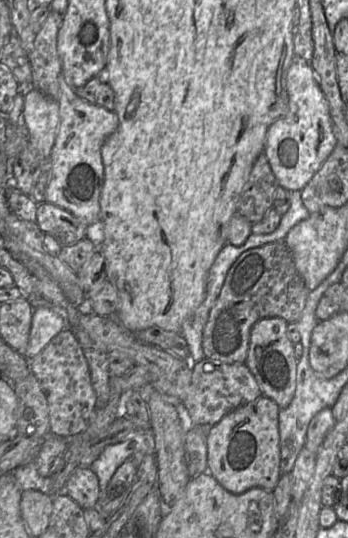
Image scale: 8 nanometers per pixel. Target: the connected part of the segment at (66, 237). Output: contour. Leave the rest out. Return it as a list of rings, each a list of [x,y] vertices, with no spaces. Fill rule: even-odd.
[[[47,201],[37,204],[36,223],[43,233],[52,235],[62,245],[74,244],[87,237],[87,225]]]

